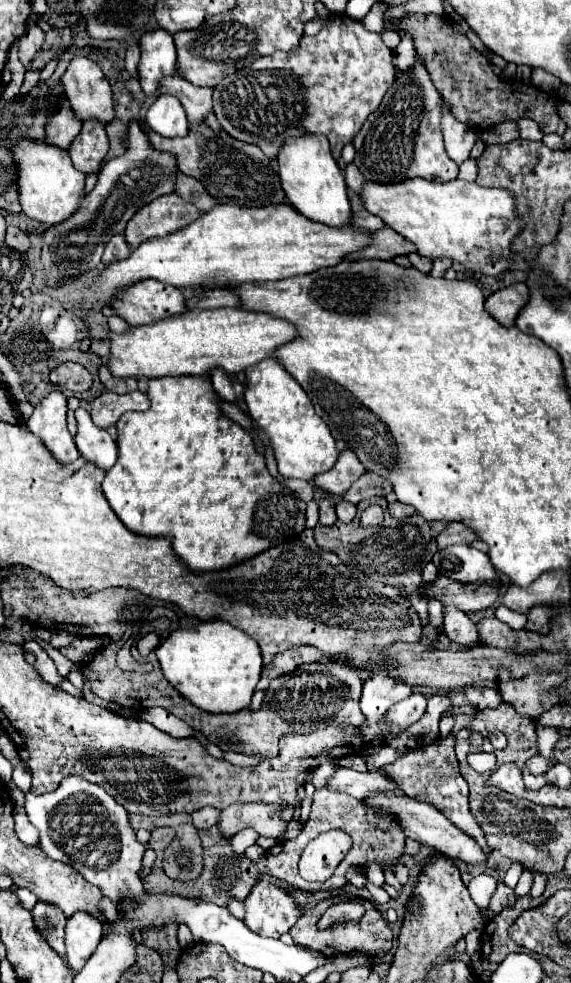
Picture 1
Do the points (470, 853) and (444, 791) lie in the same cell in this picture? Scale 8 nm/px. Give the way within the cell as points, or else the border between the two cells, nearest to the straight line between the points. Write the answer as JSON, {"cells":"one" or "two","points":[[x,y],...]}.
{"cells":"two","points":[[405,793],[409,798],[428,803],[429,806],[434,806],[450,820],[450,823],[459,827],[464,833],[474,837],[481,848],[489,849]]}

